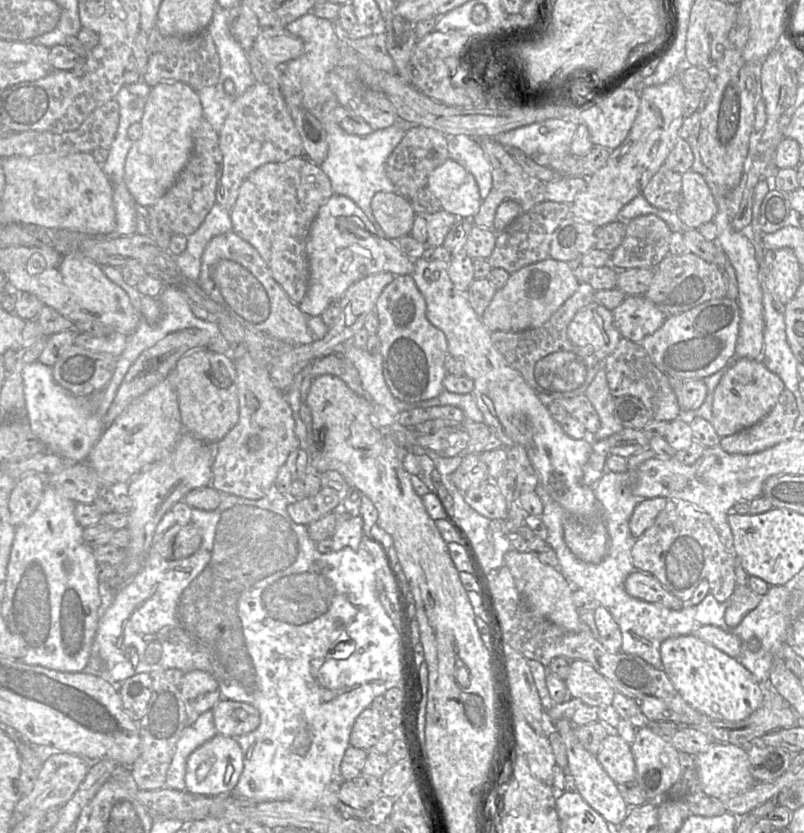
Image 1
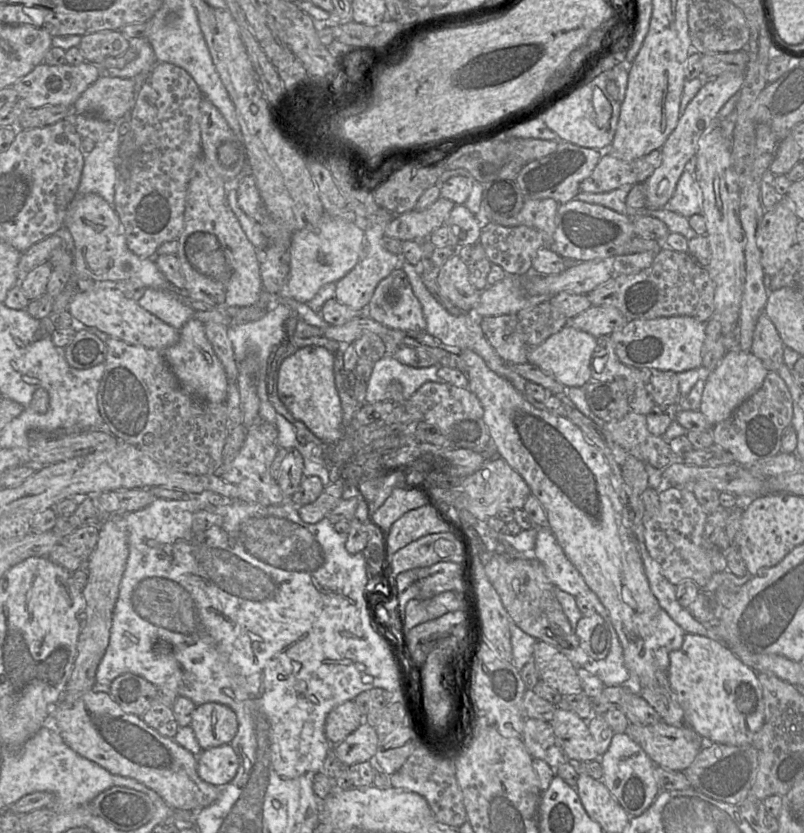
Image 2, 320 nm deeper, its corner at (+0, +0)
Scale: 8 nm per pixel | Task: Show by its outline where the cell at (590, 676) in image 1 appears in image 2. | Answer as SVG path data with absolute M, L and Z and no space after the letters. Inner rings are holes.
M536 640L533 661L540 680L556 689L562 696L583 691L577 666L555 647Z

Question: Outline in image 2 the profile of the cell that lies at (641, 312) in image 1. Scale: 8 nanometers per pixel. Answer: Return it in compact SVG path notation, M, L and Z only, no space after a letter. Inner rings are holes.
M591 306L589 309L570 319L569 325L598 338L610 335L629 321L612 306Z

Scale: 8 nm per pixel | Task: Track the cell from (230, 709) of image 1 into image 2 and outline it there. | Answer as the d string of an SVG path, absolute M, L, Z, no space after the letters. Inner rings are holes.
M207 702L196 706L190 724L202 748L229 744L238 730L235 712L227 705Z

